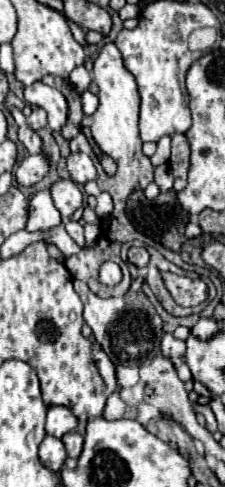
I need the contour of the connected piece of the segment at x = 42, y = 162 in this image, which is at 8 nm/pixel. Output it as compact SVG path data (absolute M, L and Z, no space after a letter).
M46 152L30 154L20 162L16 170L16 180L22 186L34 186L48 174L48 168L50 168L50 154Z

